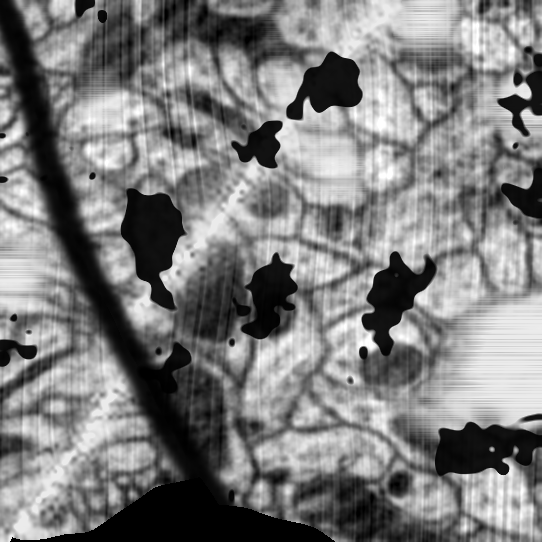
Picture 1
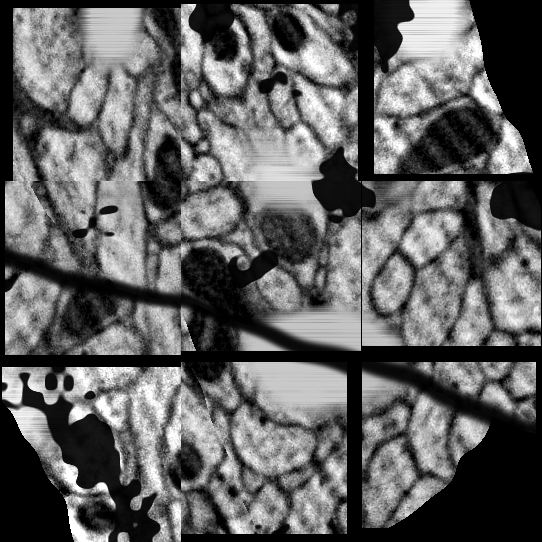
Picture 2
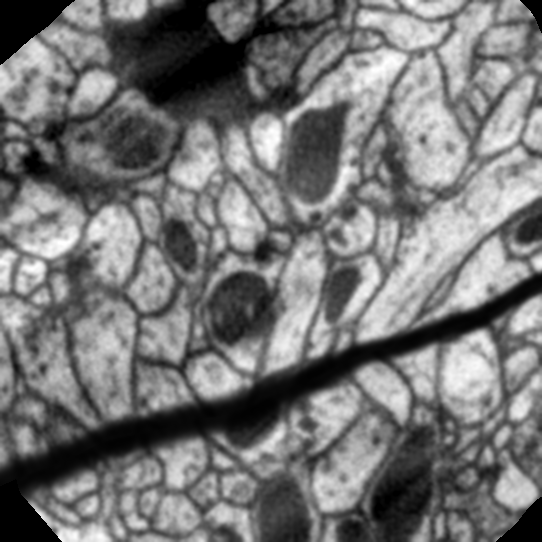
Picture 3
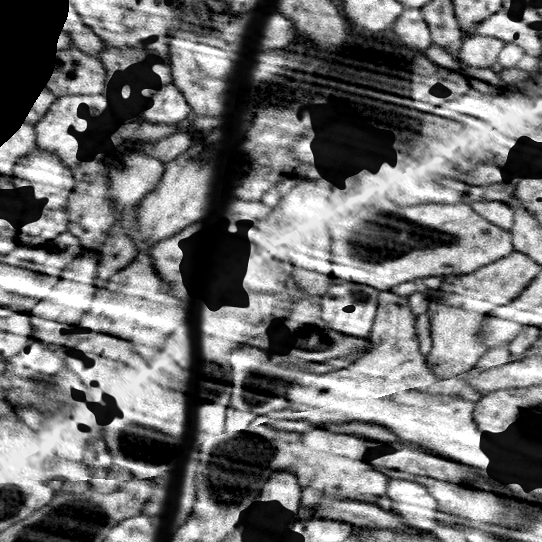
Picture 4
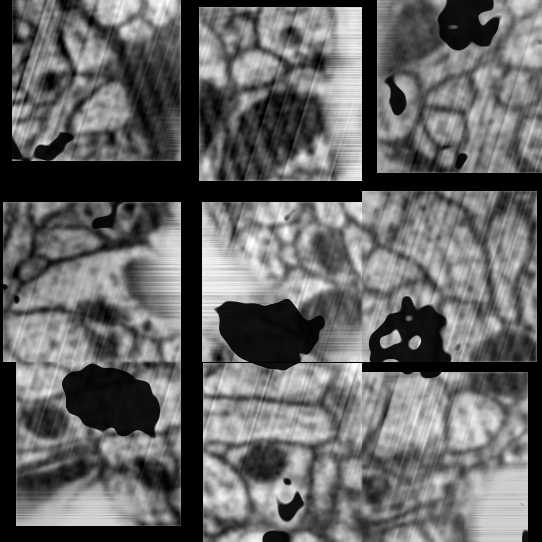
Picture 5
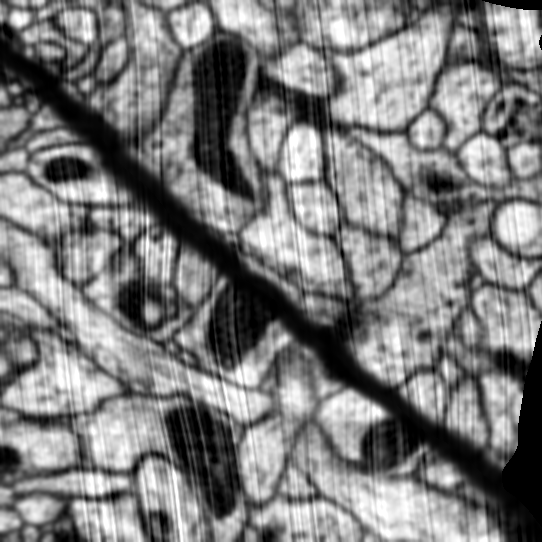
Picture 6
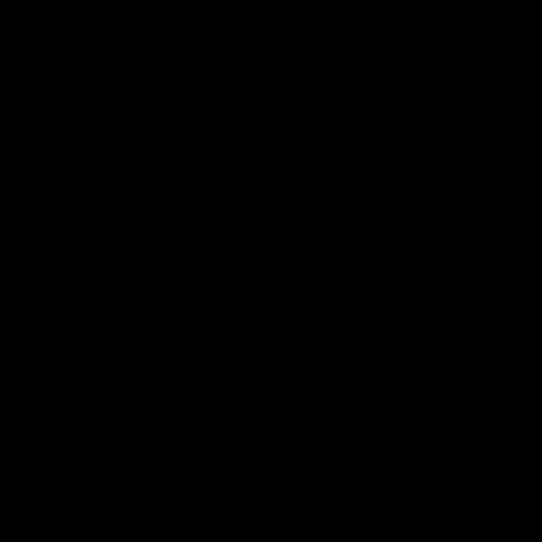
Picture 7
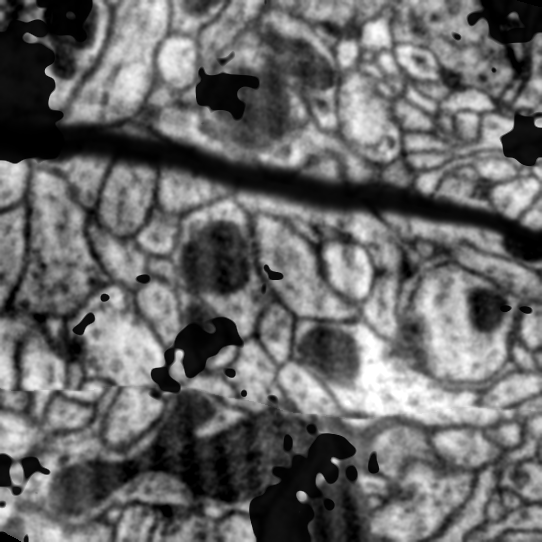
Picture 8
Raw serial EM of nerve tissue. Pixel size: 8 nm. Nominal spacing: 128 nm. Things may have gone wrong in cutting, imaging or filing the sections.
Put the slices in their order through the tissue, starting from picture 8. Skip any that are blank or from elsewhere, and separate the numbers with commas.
8, 5, 3, 4, 1, 6, 2

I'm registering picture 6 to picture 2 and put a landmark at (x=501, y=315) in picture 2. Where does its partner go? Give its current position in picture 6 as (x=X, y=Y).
(x=403, y=110)

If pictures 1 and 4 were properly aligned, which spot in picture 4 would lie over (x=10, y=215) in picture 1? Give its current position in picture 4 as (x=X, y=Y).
(x=524, y=296)

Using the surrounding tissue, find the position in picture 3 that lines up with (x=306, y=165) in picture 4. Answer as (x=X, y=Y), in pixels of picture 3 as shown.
(x=211, y=174)

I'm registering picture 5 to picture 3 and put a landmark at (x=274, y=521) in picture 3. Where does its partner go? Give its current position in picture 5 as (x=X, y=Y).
(x=466, y=529)

